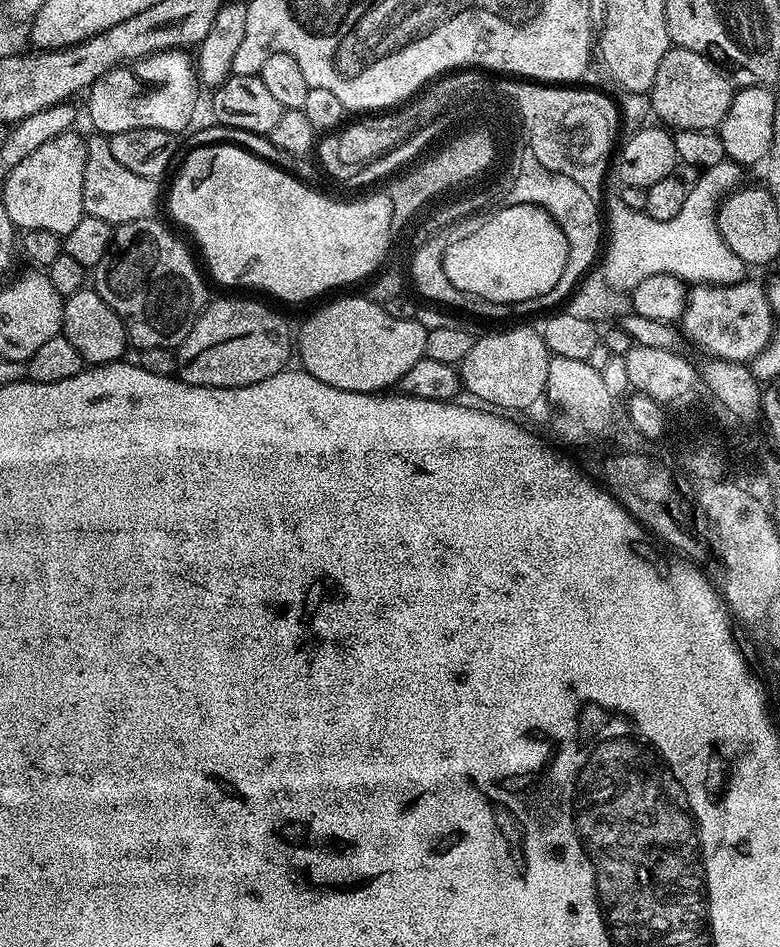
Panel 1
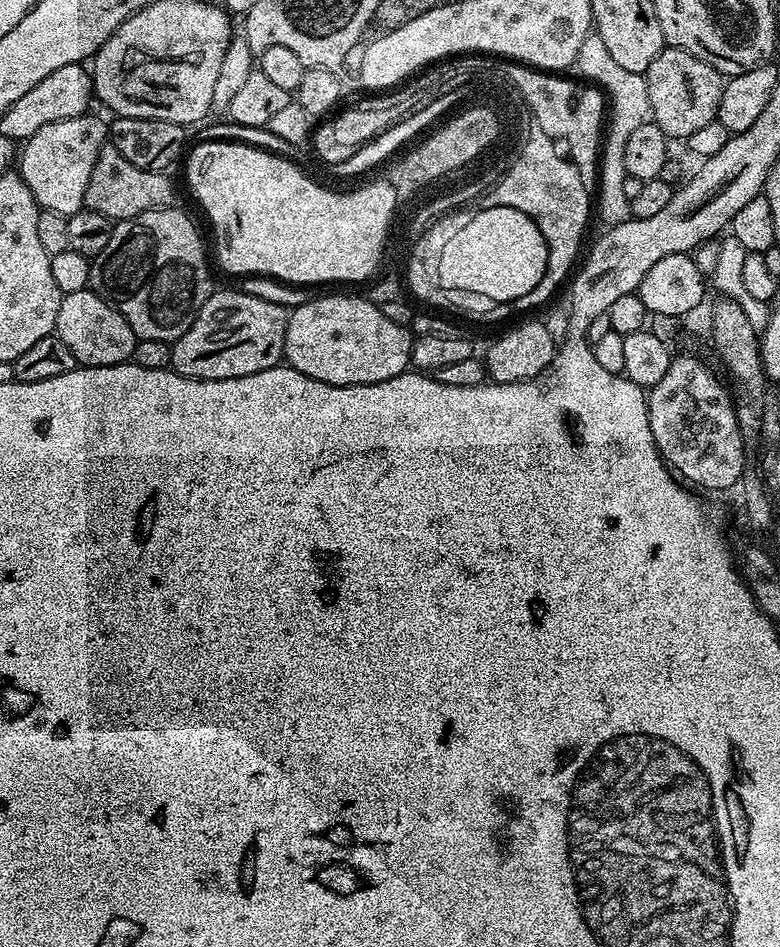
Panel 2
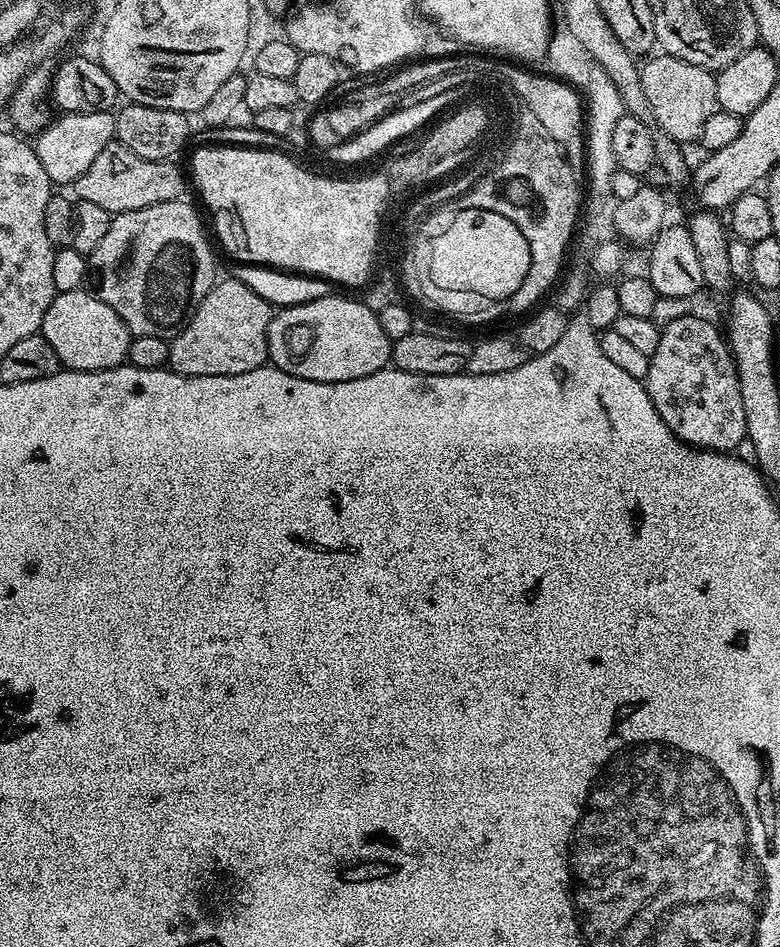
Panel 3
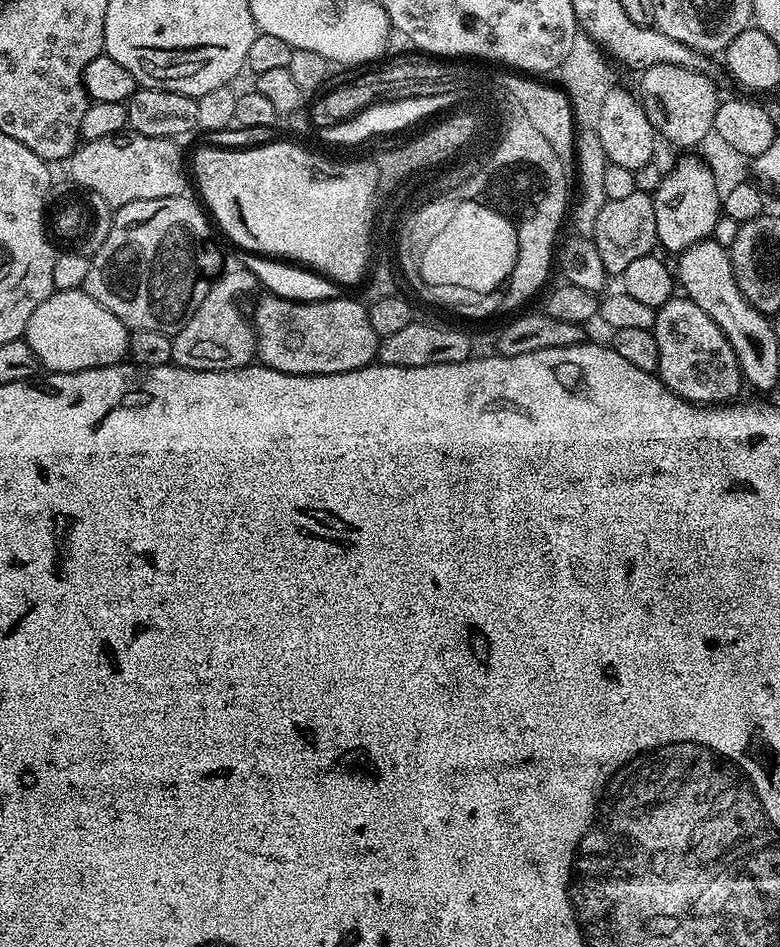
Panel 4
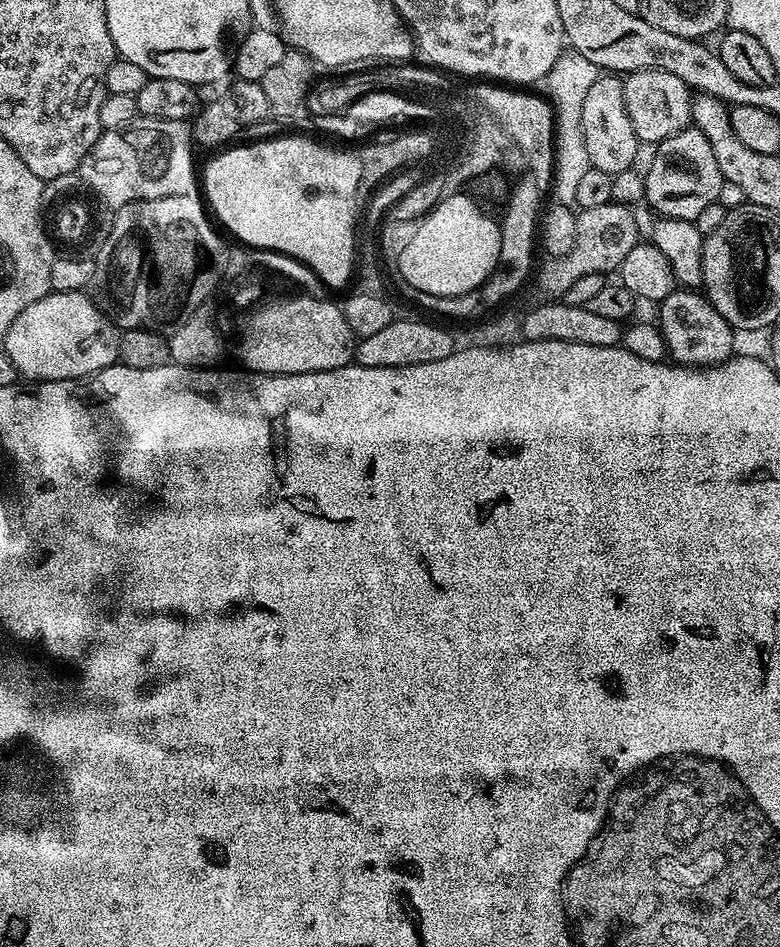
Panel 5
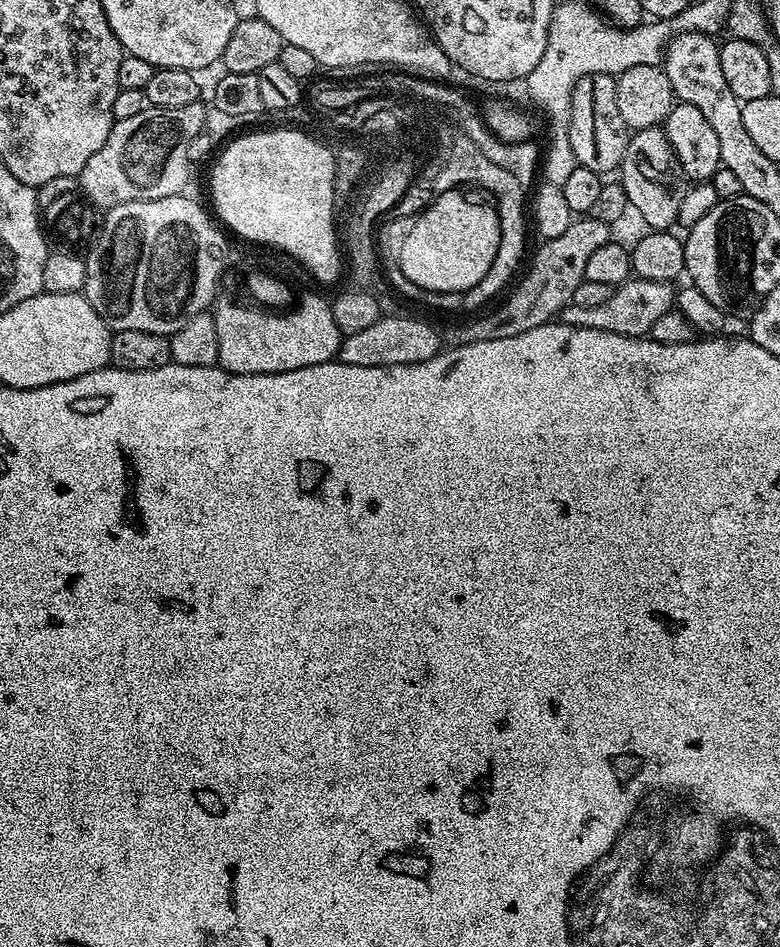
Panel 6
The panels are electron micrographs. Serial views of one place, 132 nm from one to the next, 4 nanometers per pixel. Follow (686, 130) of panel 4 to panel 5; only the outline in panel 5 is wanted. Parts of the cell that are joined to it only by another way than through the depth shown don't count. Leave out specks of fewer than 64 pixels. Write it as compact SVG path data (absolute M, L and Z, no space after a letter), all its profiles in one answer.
M638 70L623 77L626 112L634 126L634 134L641 145L655 146L666 138L689 127L692 121L693 89L682 78L666 70Z

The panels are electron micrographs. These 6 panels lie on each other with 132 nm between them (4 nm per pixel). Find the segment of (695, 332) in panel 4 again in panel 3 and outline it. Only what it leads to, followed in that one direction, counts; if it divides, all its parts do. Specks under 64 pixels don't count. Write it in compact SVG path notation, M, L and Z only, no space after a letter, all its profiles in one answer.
M680 316L663 325L644 385L659 416L684 443L729 453L747 439L736 361L727 339L712 323L698 316Z

